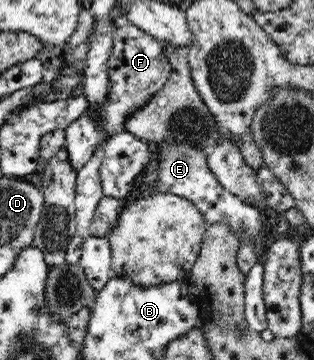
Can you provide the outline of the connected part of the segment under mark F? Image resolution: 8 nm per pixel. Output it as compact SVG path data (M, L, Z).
M126 22L119 25L115 34L113 53L110 58L110 77L113 89L111 89L109 101L99 111L87 109L65 131L65 150L69 165L75 172L89 161L97 145L105 145L107 139L114 135L115 128L125 127L125 118L130 116L137 106L143 105L154 93L157 93L158 89L161 89L171 71L171 66L162 53L162 43L157 39Z

